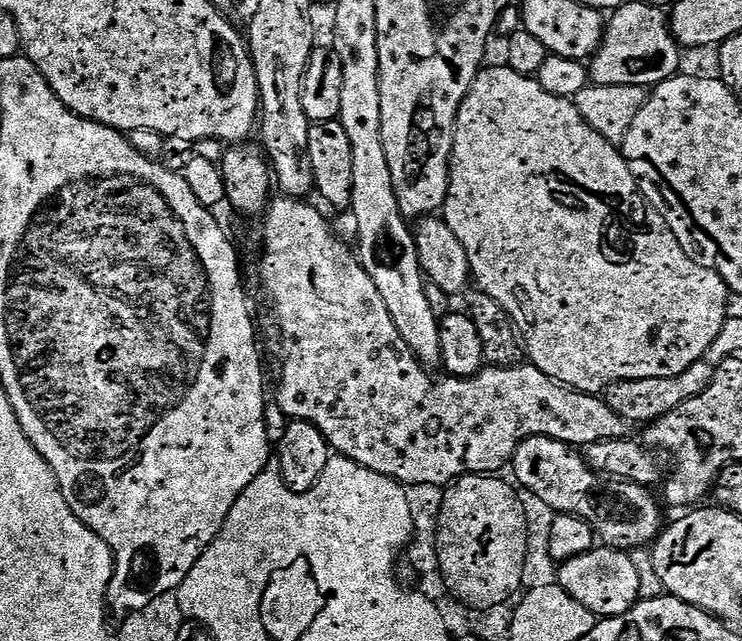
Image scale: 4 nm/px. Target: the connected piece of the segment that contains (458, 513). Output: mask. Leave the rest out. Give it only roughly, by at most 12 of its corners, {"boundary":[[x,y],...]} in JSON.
{"boundary":[[496,474],[445,491],[436,536],[448,592],[473,610],[521,591],[517,489]]}

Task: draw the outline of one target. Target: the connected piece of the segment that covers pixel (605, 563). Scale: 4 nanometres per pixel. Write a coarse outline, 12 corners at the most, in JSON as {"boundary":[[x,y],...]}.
{"boundary":[[594,546],[563,561],[558,583],[598,618],[640,599],[627,551]]}

